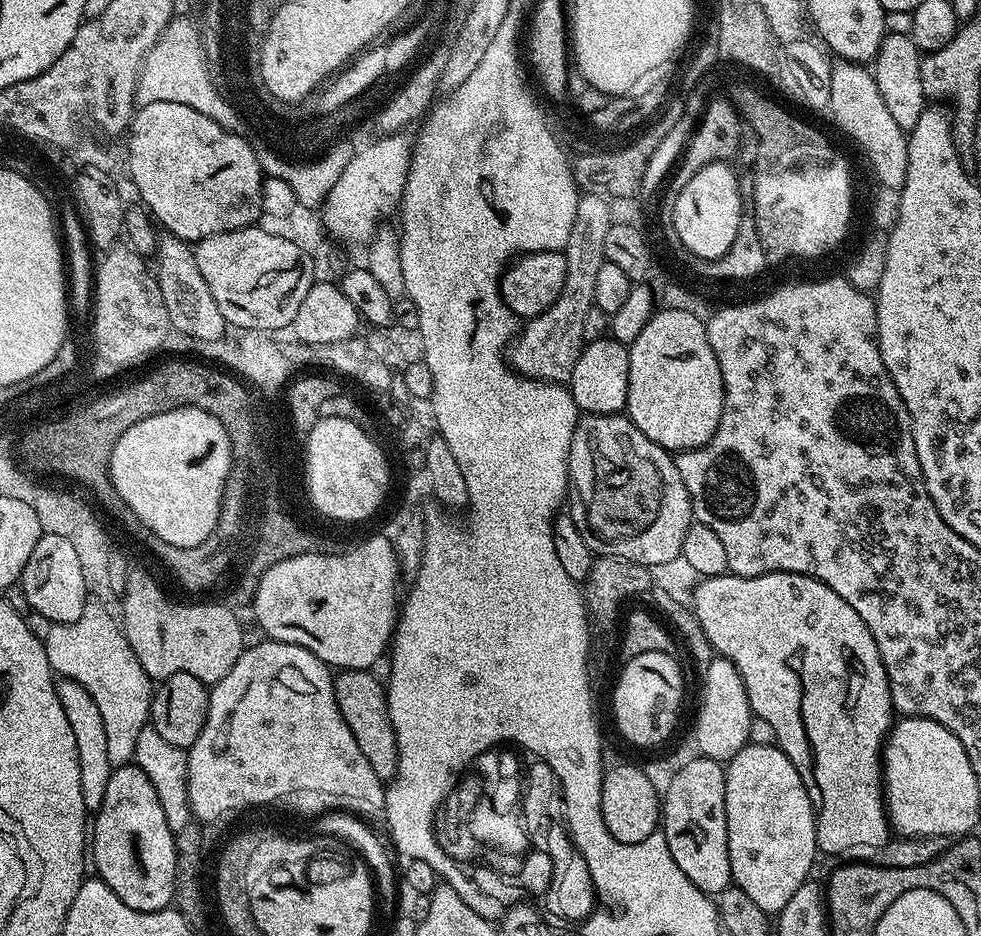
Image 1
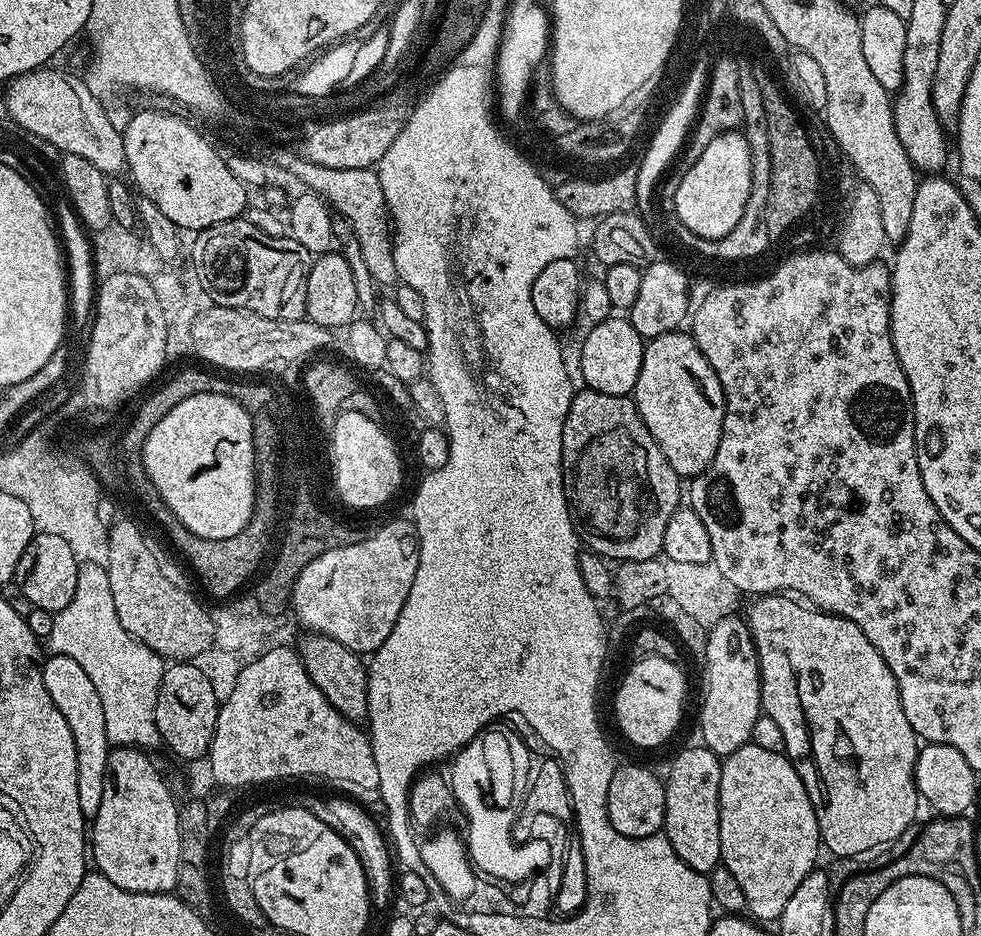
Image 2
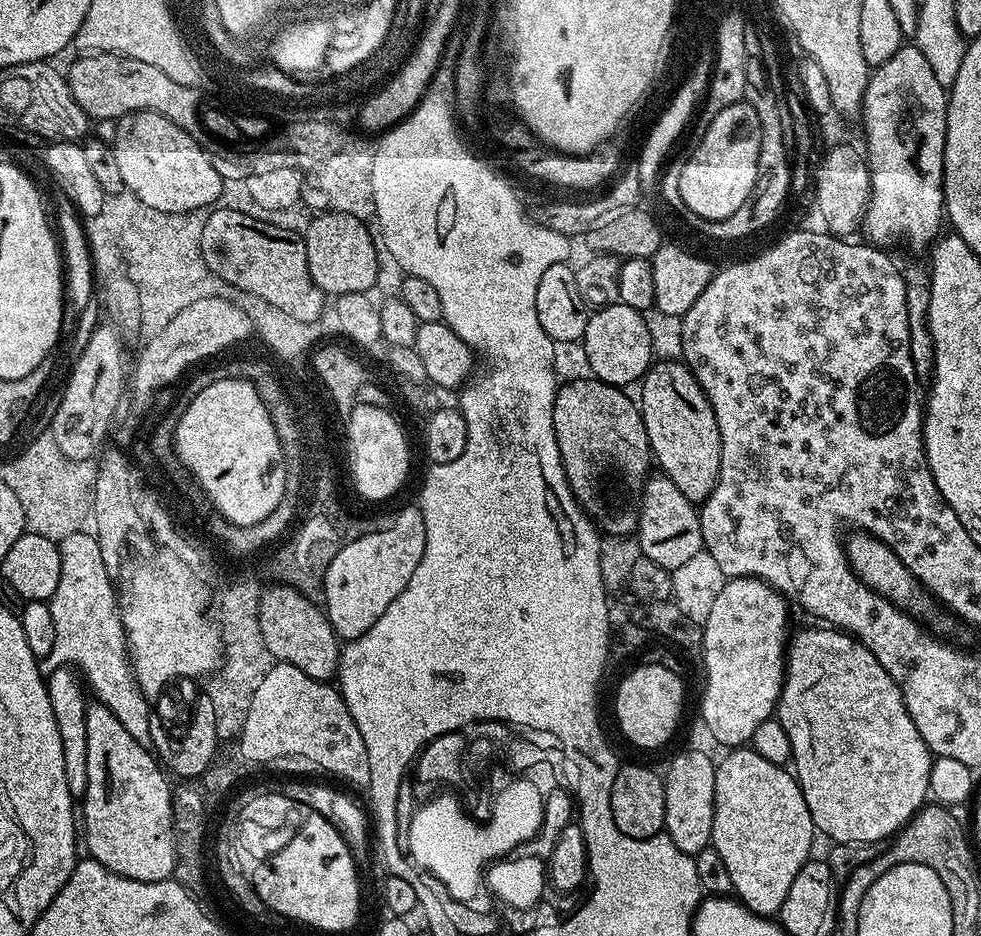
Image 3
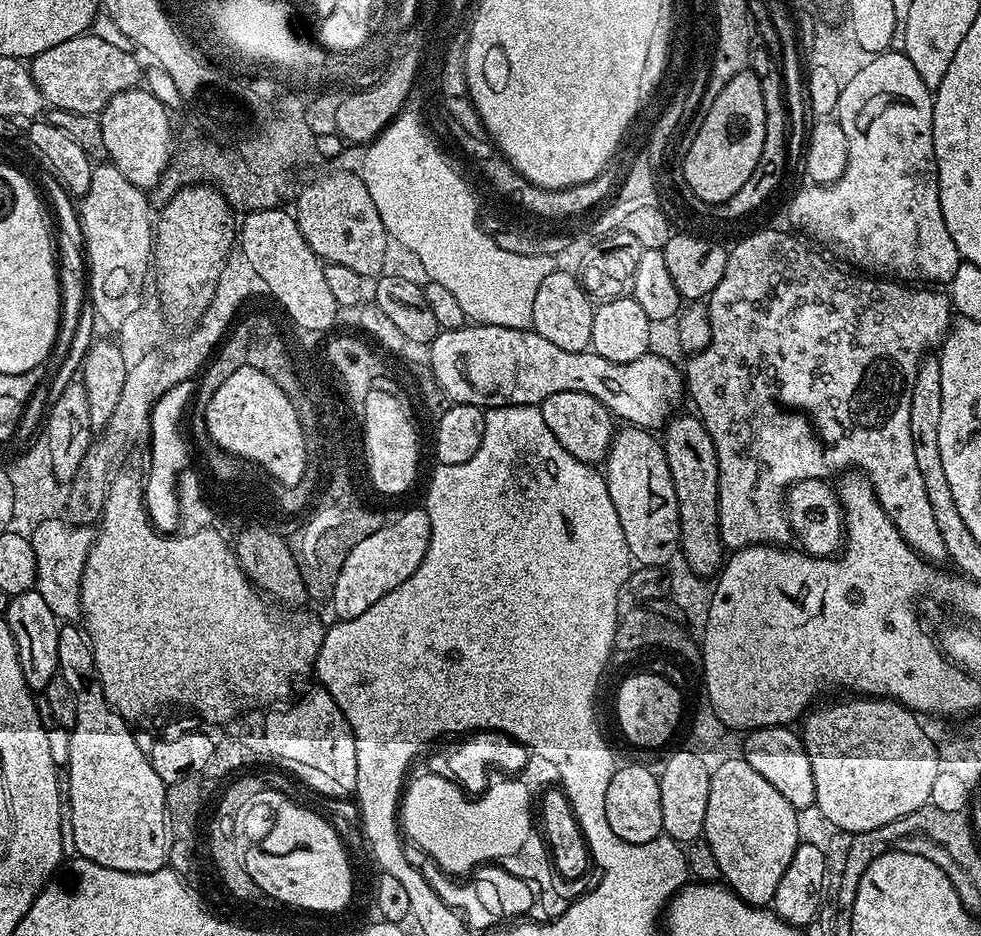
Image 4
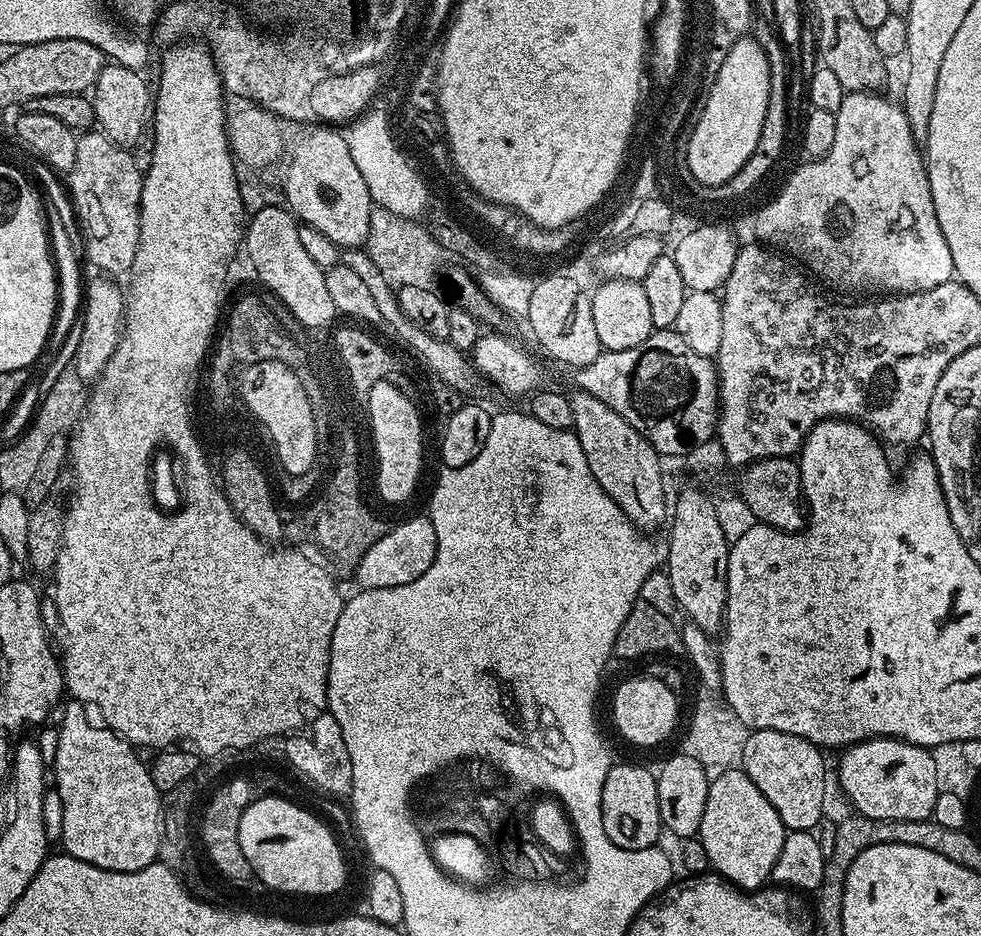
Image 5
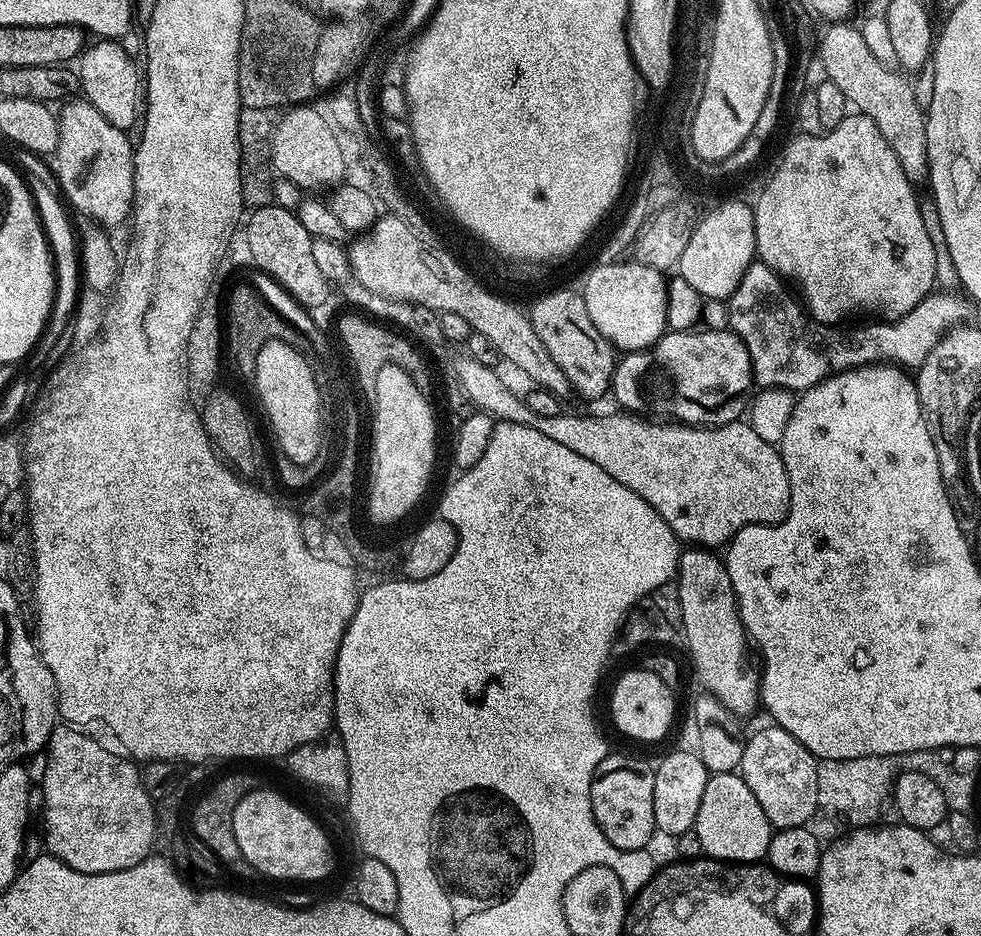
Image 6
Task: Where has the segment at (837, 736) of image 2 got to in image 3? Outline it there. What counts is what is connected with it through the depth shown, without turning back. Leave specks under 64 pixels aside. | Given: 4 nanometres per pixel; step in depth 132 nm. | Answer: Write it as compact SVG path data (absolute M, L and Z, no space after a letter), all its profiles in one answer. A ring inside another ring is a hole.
M816 626L820 628L804 628L800 633L791 637L786 648L786 675L784 689L780 692L780 702L776 705L775 719L779 720L782 730L786 730L786 738L790 738L792 747L791 763L796 764L794 775L800 783L802 794L806 798L806 806L810 810L810 818L814 822L817 832L829 835L837 844L860 843L868 845L887 841L895 837L896 833L925 807L929 799L928 783L930 782L930 770L934 759L928 751L926 742L922 742L922 734L918 734L918 726L914 726L914 718L906 710L906 702L902 698L902 690L886 674L882 662L874 658L874 654L867 646L861 644L855 636L831 626Z

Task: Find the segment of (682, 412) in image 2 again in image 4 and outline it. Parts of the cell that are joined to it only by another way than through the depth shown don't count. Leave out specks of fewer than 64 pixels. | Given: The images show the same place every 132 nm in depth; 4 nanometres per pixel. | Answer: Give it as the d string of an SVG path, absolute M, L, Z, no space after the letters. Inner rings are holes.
M695 414L677 415L668 421L662 432L670 478L674 478L674 494L678 494L680 519L680 552L689 567L697 574L715 573L721 567L726 549L720 540L718 518L718 458L714 442L706 426ZM664 435L664 436L663 436Z

